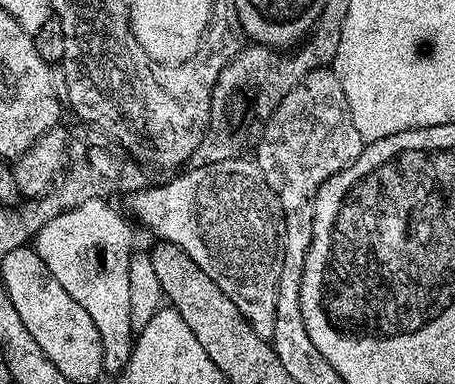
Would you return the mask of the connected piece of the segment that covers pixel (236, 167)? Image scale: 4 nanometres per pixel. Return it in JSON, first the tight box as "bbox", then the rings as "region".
{"bbox":[127,155,284,338],"region":[[[240,155],[214,159],[206,171],[184,172],[179,174],[181,177],[177,181],[138,189],[130,194],[127,212],[133,218],[136,216],[150,232],[157,233],[160,241],[182,247],[182,251],[186,251],[186,255],[190,255],[190,259],[194,259],[194,263],[198,263],[198,267],[202,267],[202,271],[206,271],[206,275],[210,275],[210,279],[226,291],[250,327],[260,337],[272,338],[274,303],[278,303],[278,275],[282,271],[284,254],[284,212],[278,195],[274,195],[270,183],[266,183],[255,160],[243,161]]]}

